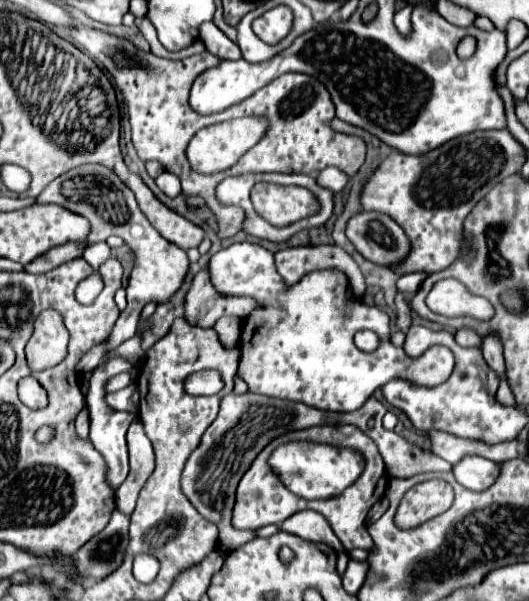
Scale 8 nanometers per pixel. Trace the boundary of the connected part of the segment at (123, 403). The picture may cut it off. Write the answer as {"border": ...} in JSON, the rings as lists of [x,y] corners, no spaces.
{"border":[[[128,386],[120,392],[112,392],[106,394],[106,404],[114,410],[126,410],[126,412],[136,412],[136,404],[138,404],[138,392],[136,386]]]}

